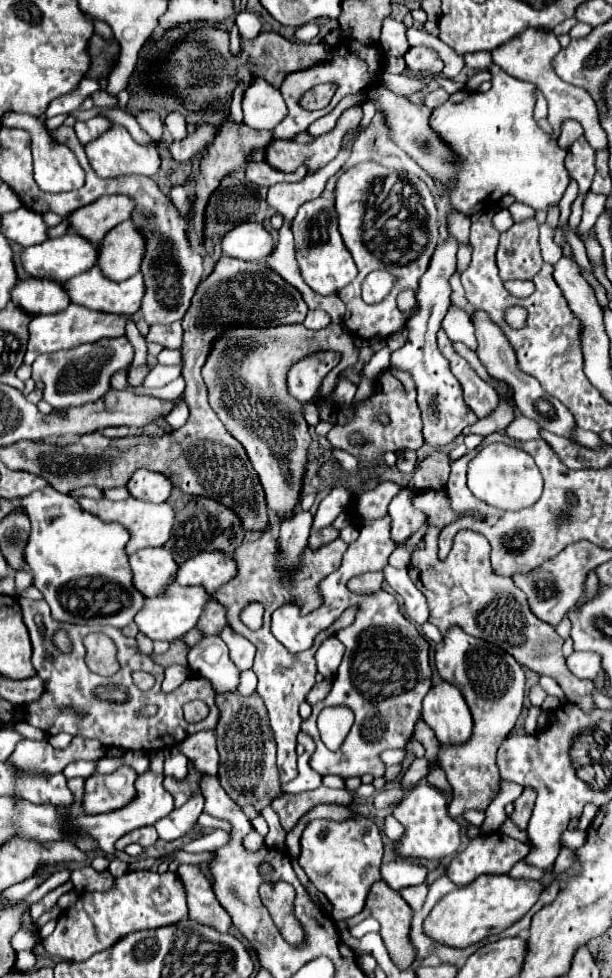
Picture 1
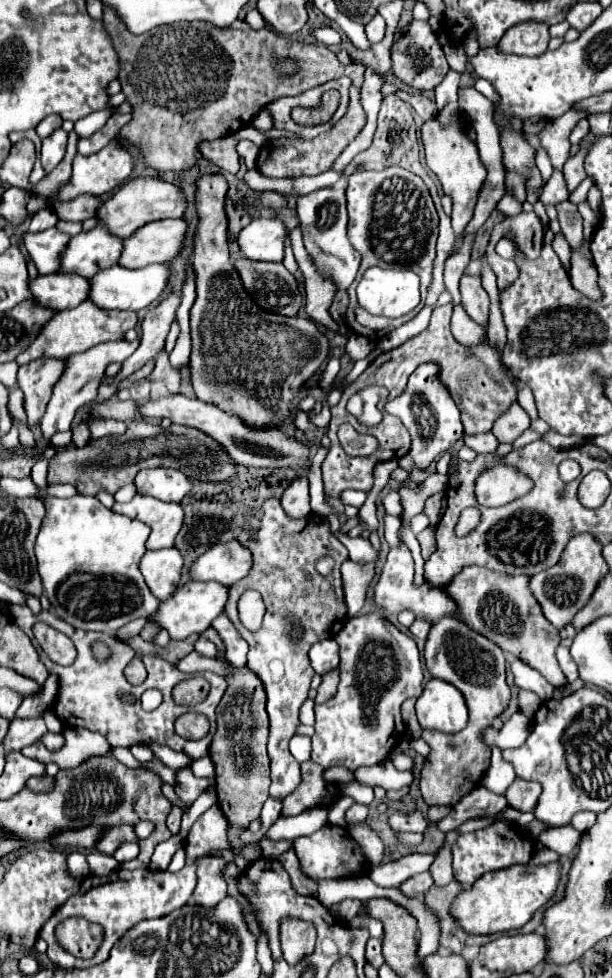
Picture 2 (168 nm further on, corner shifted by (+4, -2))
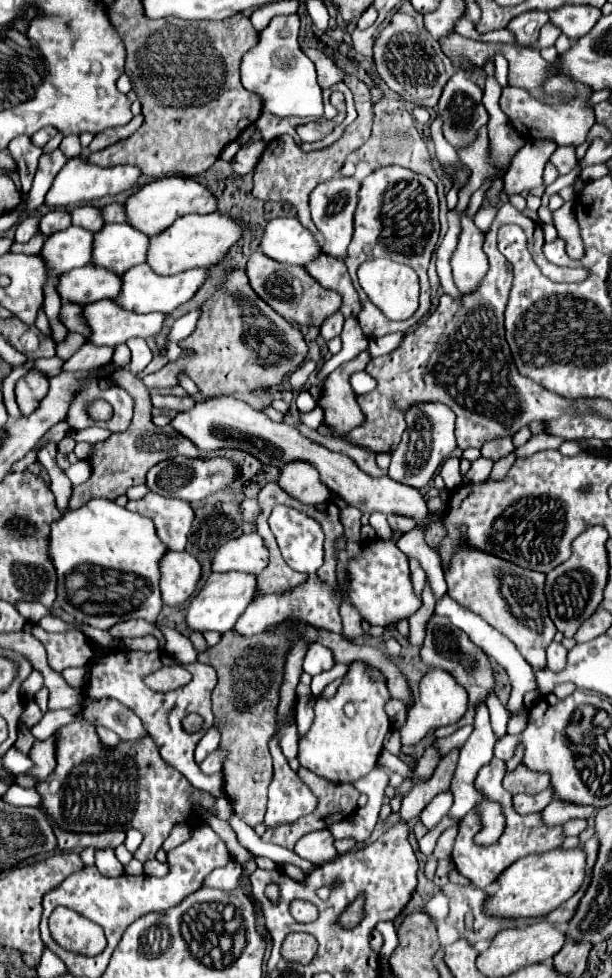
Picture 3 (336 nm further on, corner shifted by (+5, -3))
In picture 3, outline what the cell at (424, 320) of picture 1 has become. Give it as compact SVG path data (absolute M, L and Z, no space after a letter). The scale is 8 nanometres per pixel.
M422 403L422 405L410 405L404 413L406 419L406 431L402 435L402 441L398 449L390 455L390 469L388 475L404 485L422 489L430 483L440 463L456 449L456 437L454 437L454 413L450 407L442 403Z

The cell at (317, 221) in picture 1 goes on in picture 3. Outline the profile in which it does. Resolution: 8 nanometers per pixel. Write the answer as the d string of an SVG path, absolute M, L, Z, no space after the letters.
M332 177L330 181L320 183L310 195L312 221L316 229L324 235L322 249L326 255L332 255L336 259L346 259L348 255L348 245L352 239L352 223L354 223L352 217L358 203L358 189L360 189L360 183L352 177Z

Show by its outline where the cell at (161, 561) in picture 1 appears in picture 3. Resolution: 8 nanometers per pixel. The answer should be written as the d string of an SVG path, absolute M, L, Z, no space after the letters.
M168 551L160 561L162 601L170 607L182 605L196 589L200 563L186 551Z

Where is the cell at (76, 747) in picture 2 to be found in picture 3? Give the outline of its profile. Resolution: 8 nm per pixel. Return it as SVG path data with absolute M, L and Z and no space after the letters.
M20 725L18 727L18 739L16 739L16 749L22 753L22 755L30 755L30 749L32 749L32 743L34 743L34 739L32 739L32 735L30 735L30 731L24 727L24 725Z

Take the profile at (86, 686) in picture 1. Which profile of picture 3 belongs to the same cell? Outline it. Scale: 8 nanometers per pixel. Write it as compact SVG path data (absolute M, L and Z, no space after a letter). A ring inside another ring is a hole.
M26 621L22 631L30 633L38 641L42 641L42 645L46 647L46 653L48 653L48 663L52 669L62 671L66 667L90 667L90 677L82 689L86 697L90 697L90 699L116 699L122 705L128 705L130 709L134 709L134 713L142 719L142 723L150 731L150 737L158 745L160 757L168 765L178 769L196 789L208 791L214 797L224 797L222 773L214 773L214 775L206 777L200 773L200 767L194 763L194 749L196 749L198 741L204 737L204 733L212 727L212 721L214 721L210 693L216 685L216 671L210 665L202 665L198 661L184 665L184 669L188 669L192 673L192 681L188 685L178 687L174 691L154 691L154 689L144 685L142 677L162 669L168 663L168 657L164 651L152 651L152 653L130 651L130 649L106 649L106 651L102 651L96 643L92 643L82 633L76 633L76 631L48 633L38 623L32 623L32 621ZM188 713L198 713L204 717L204 727L194 735L188 735L182 729L182 719Z

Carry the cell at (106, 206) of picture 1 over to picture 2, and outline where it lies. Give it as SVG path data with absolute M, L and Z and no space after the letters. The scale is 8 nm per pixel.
M147 176L147 178L133 178L127 184L123 184L117 190L117 194L97 210L97 216L103 220L107 228L111 228L111 232L129 238L135 230L139 230L149 222L163 218L183 218L185 210L187 210L187 198L177 184L165 182L155 176Z

